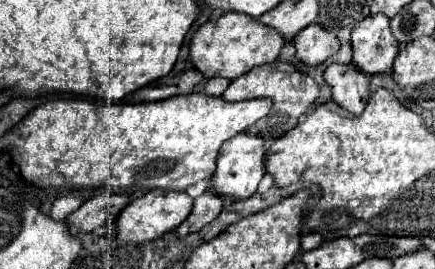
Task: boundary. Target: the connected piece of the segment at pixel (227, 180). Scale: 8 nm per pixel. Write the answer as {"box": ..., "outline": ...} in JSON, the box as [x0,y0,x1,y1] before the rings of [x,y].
{"box":[212,133,266,201],"outline":[[[238,133],[236,137],[228,139],[218,155],[218,167],[214,171],[212,177],[212,185],[214,191],[218,195],[232,195],[236,197],[236,201],[250,197],[252,193],[256,193],[256,187],[262,179],[264,171],[264,163],[266,163],[266,147],[264,147],[264,139],[258,135],[248,135],[248,133]]]}

